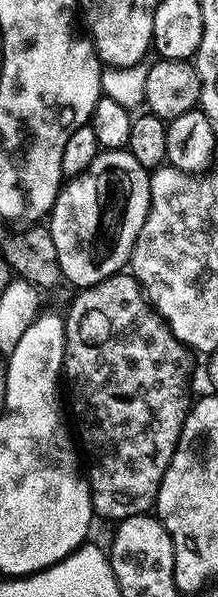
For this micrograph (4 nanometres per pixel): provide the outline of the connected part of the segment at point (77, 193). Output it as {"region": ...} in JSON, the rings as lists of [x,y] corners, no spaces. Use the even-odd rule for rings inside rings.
{"region":[[[109,149],[101,151],[93,159],[93,163],[89,163],[89,167],[81,175],[70,178],[60,188],[55,205],[49,214],[49,228],[53,235],[53,247],[57,247],[57,263],[59,264],[59,272],[64,282],[75,285],[74,287],[86,287],[88,285],[96,285],[101,283],[106,277],[112,277],[113,274],[120,272],[130,262],[131,252],[137,243],[137,235],[141,235],[141,227],[145,227],[145,219],[149,215],[149,207],[151,206],[151,173],[141,163],[137,163],[137,159],[127,149]]]}

